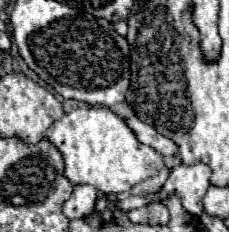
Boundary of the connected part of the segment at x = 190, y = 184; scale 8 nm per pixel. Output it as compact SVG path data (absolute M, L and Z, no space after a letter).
M179 164L171 170L163 184L163 192L177 192L183 200L183 208L193 216L199 216L203 212L203 196L211 184L209 176L211 168L207 164Z

